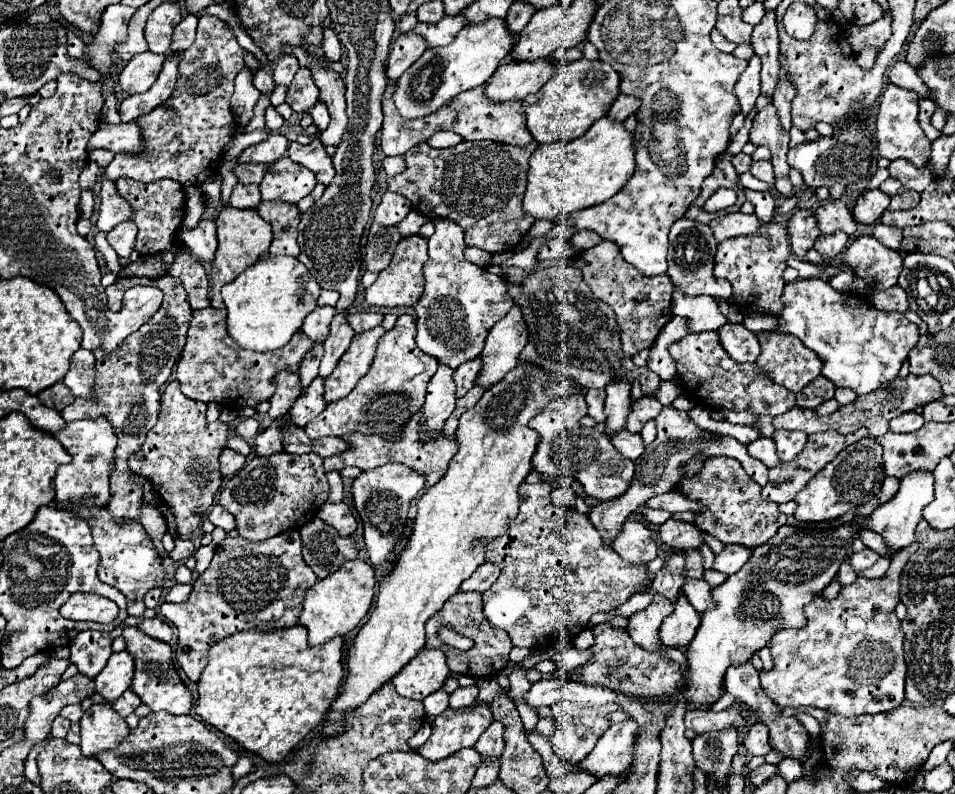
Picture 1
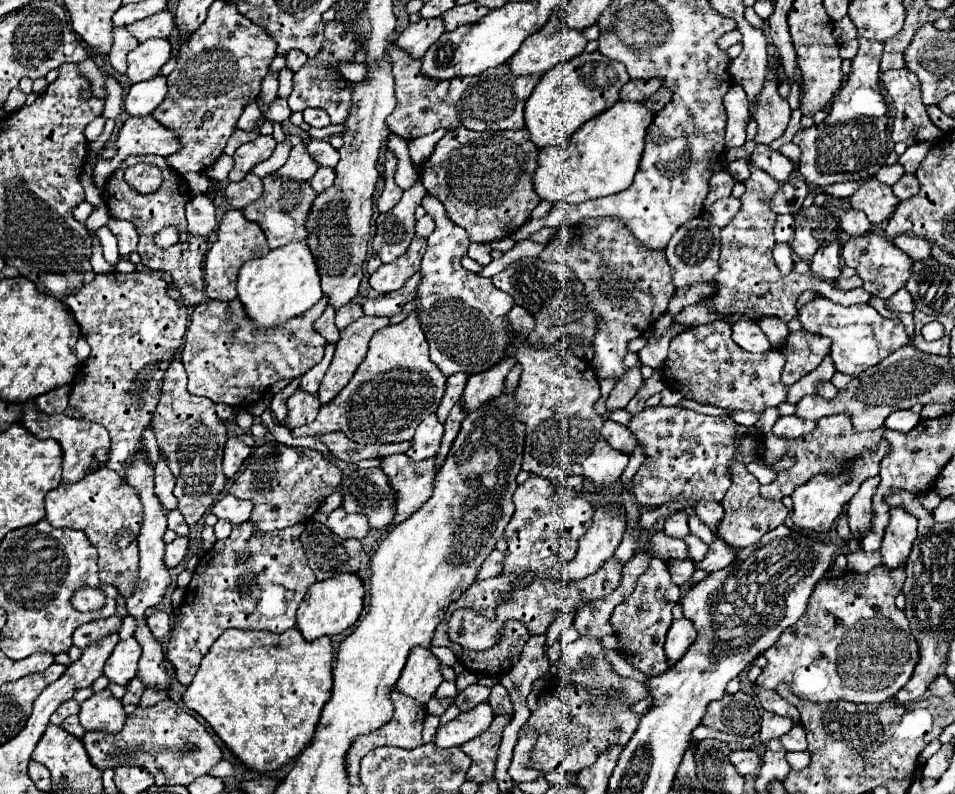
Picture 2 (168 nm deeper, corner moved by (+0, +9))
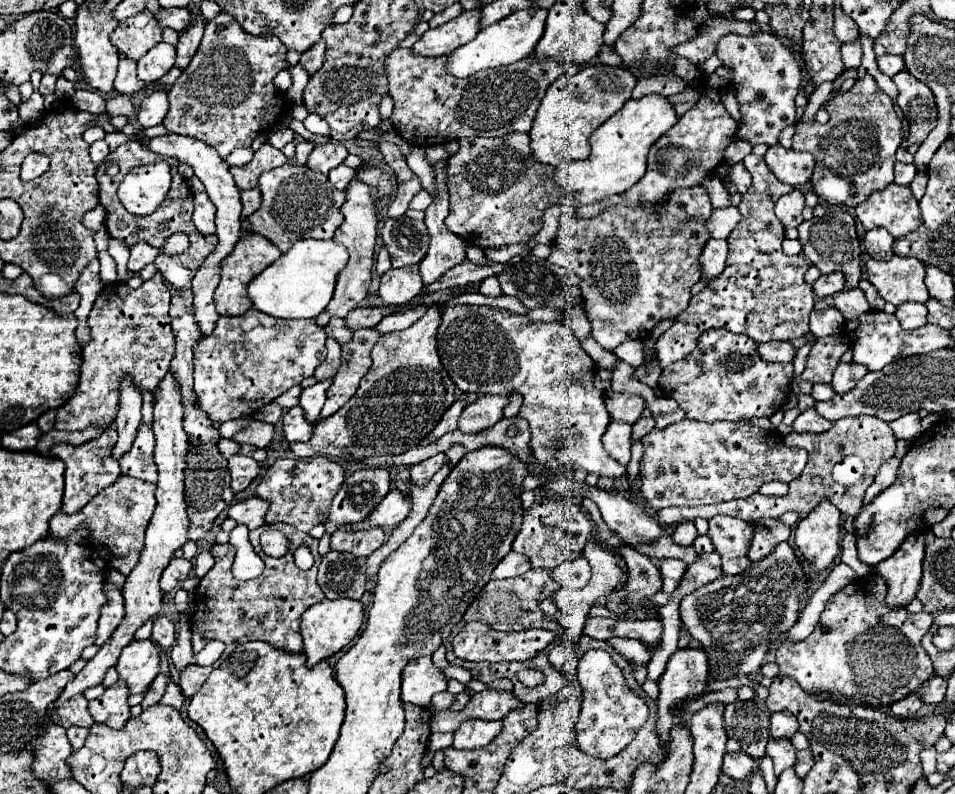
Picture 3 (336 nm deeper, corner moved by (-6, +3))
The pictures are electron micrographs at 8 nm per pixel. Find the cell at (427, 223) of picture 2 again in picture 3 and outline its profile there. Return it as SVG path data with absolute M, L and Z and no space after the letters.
M440 161L434 165L436 181L438 181L438 193L432 201L432 205L426 209L424 223L428 227L430 235L430 247L424 255L424 261L420 263L420 275L424 283L436 281L442 273L452 269L454 265L460 265L466 261L466 243L448 227L444 225L444 219L448 217L448 191L446 191L446 161Z

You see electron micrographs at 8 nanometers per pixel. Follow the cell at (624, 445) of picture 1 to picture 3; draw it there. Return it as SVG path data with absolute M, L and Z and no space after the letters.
M612 421L608 425L608 429L606 429L606 435L602 437L606 451L620 465L628 465L630 463L630 433L632 433L632 425Z

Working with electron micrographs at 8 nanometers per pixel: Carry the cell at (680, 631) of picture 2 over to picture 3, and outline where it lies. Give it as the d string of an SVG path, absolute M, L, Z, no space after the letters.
M700 647L676 649L674 655L670 657L670 661L666 663L666 671L658 679L660 695L658 695L658 729L656 731L662 739L662 747L664 747L664 743L668 743L670 729L680 721L680 717L674 713L676 705L682 703L686 697L700 695L706 689L706 681L708 681L706 677L708 677L708 659L706 659L706 653Z

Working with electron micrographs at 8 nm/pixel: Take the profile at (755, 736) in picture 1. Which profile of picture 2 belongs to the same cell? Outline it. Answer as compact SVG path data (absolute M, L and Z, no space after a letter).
M764 713L762 715L762 729L760 729L760 741L768 743L770 739L782 737L784 733L788 733L792 729L794 721L792 717L782 717L776 713Z

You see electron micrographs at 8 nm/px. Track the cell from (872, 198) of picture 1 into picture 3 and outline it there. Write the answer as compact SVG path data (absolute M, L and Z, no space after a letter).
M894 183L882 191L874 191L866 203L856 207L856 215L864 229L884 227L896 239L914 231L922 223L918 201L912 191Z

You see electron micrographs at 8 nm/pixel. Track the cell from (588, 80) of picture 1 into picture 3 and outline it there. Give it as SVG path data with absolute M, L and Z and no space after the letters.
M586 65L574 75L560 75L546 91L530 129L530 147L538 161L552 167L590 155L588 137L630 99L636 77L622 67Z

